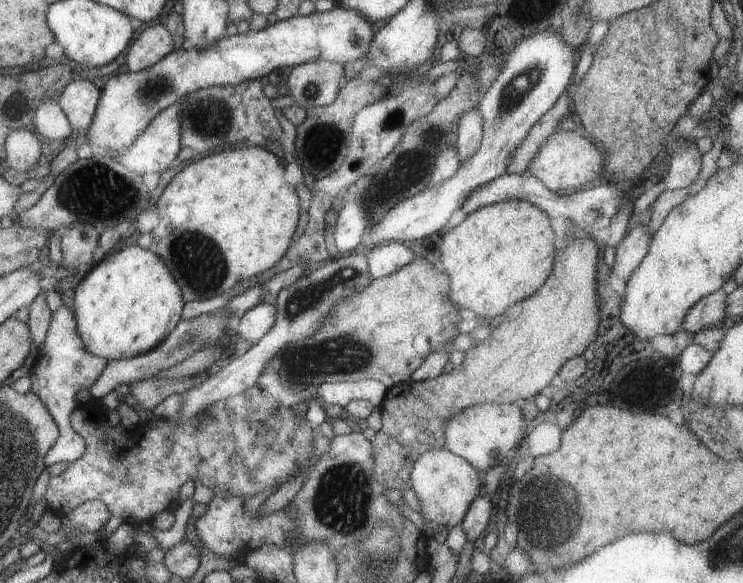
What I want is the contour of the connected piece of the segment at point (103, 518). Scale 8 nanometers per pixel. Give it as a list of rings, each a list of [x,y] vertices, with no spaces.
[[[86,500],[73,508],[67,516],[59,517],[59,532],[76,542],[81,532],[95,532],[109,520],[109,510],[103,502]]]

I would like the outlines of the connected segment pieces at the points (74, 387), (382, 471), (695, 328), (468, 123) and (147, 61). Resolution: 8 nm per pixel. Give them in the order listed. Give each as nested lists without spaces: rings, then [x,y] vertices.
[[[59,306],[55,312],[52,312],[47,332],[43,344],[40,348],[41,360],[39,364],[33,366],[31,374],[29,374],[30,391],[41,400],[41,404],[45,406],[45,410],[49,412],[49,416],[53,418],[58,428],[58,437],[55,444],[46,452],[44,456],[43,471],[39,474],[39,480],[36,480],[31,494],[43,494],[45,486],[47,486],[47,468],[56,462],[75,462],[77,458],[81,458],[85,444],[83,444],[81,436],[73,430],[69,418],[71,412],[80,407],[74,399],[77,391],[88,389],[97,377],[101,374],[101,370],[105,368],[106,360],[91,354],[85,350],[79,334],[76,330],[76,320],[73,313],[63,306]]]
[[[588,234],[581,238],[570,240],[559,239],[554,243],[555,255],[551,274],[539,290],[535,290],[522,300],[499,326],[492,328],[492,332],[471,350],[464,351],[464,359],[450,372],[441,373],[437,378],[421,381],[407,381],[388,387],[385,398],[381,402],[380,417],[382,426],[371,440],[373,448],[373,475],[375,480],[385,489],[391,488],[403,492],[411,488],[409,472],[413,462],[421,453],[429,449],[443,449],[443,427],[457,412],[469,406],[485,403],[514,403],[515,400],[531,400],[549,384],[549,381],[565,362],[581,353],[589,342],[595,340],[597,324],[599,324],[599,303],[604,298],[597,296],[597,282],[595,282],[595,266],[599,247]]]
[[[721,289],[699,298],[687,310],[681,329],[689,335],[694,335],[701,329],[726,324],[725,298],[727,298],[727,294]]]
[[[476,108],[461,114],[457,124],[457,142],[455,150],[459,164],[469,160],[481,142],[482,115]]]
[[[161,24],[143,30],[131,44],[129,43],[119,61],[125,63],[129,72],[137,72],[153,66],[174,50],[173,38],[164,24]]]

